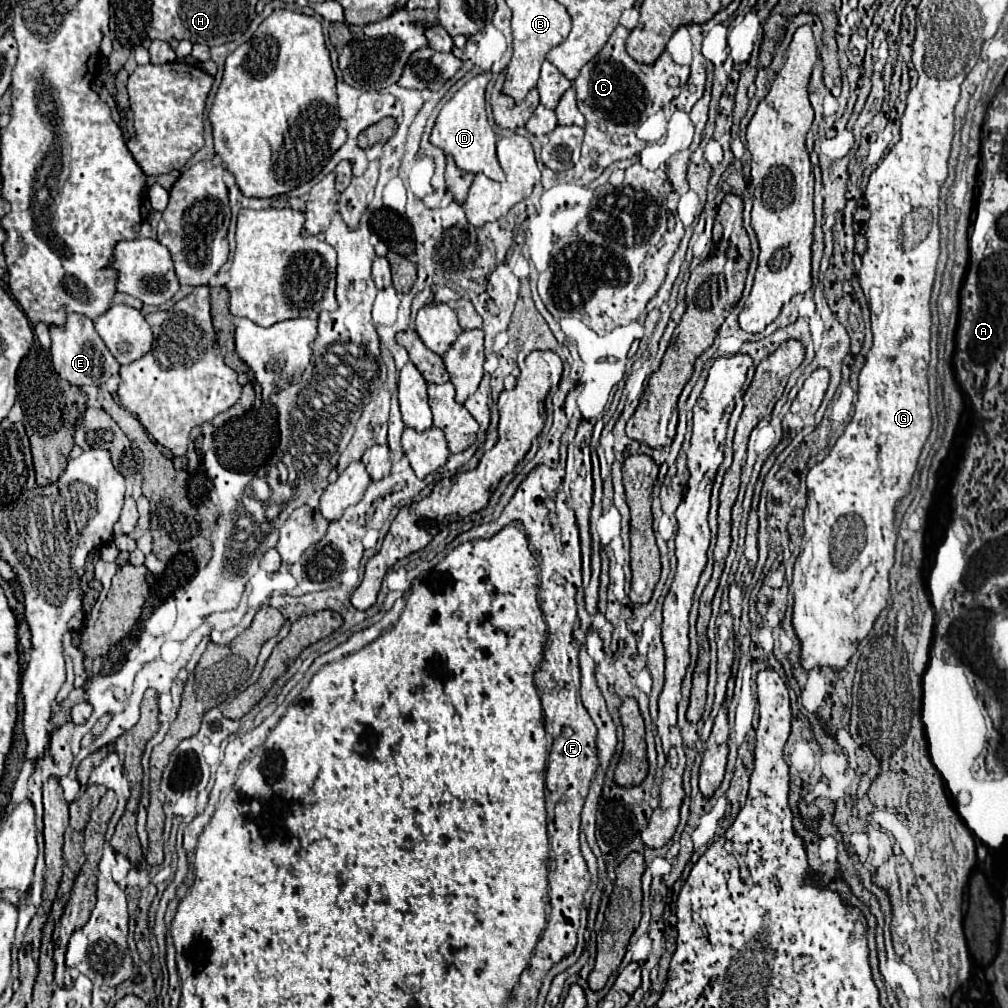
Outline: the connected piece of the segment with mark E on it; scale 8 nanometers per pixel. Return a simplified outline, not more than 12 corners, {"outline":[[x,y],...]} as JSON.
{"outline":[[68,313],[50,327],[54,371],[70,385],[102,385],[120,365],[94,323]]}

